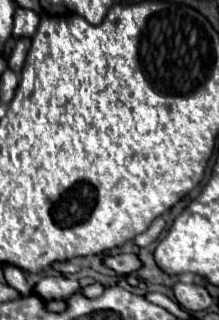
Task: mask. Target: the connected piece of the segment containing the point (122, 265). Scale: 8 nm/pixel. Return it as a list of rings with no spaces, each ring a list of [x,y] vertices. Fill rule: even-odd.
[[[115,255],[115,257],[109,257],[105,259],[105,265],[115,269],[117,273],[135,273],[137,269],[143,267],[143,263],[139,261],[137,255]]]

